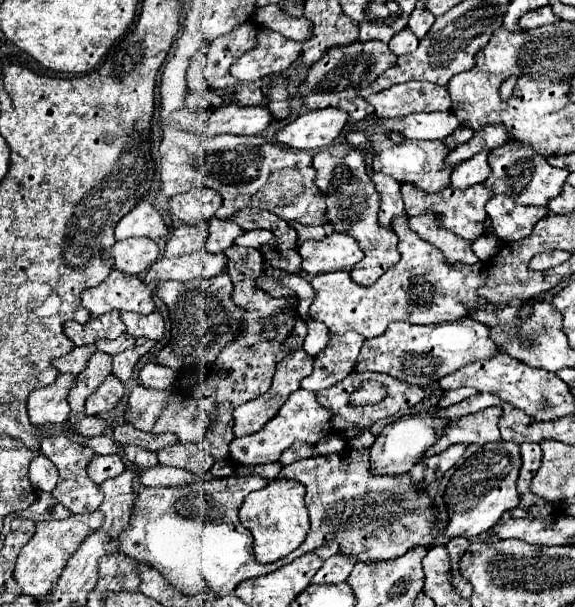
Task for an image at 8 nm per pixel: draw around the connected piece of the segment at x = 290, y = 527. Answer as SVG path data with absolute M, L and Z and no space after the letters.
M273 479L263 489L253 491L245 497L239 509L239 519L255 539L253 549L255 549L255 559L259 563L271 563L289 555L305 539L309 531L309 517L305 511L303 497L305 497L305 485L295 479Z

